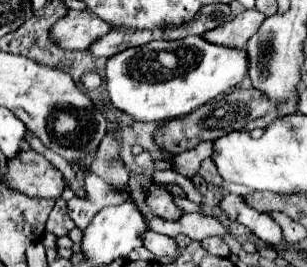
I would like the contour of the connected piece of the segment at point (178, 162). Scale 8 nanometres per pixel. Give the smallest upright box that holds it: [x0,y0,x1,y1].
[173,141,211,177]

